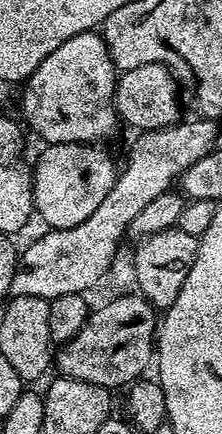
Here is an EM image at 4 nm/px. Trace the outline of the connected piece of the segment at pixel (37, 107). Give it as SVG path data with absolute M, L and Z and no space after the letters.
M96 30L84 31L79 33L75 37L71 37L71 41L63 41L63 45L59 45L59 49L55 49L55 53L51 53L44 61L39 65L39 69L35 69L35 73L31 73L31 77L25 80L21 91L21 111L25 114L25 119L29 122L29 127L38 135L41 139L46 139L46 144L52 145L54 143L91 143L96 144L97 139L101 139L113 126L118 126L119 116L115 110L115 96L117 94L117 81L119 78L119 72L116 67L113 66L111 57L109 56L109 50L105 44L104 38Z

